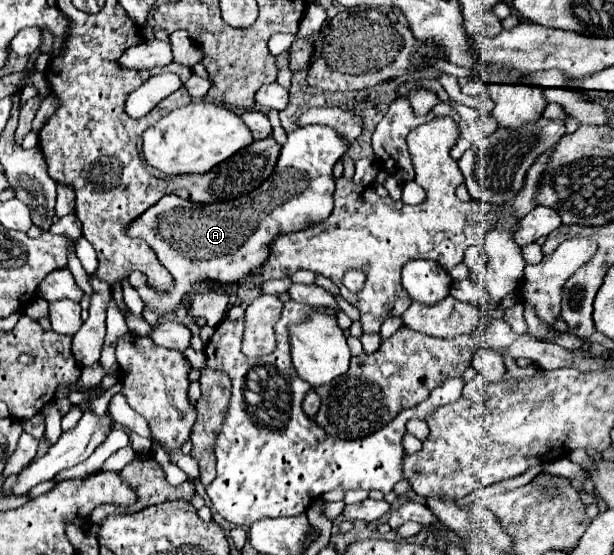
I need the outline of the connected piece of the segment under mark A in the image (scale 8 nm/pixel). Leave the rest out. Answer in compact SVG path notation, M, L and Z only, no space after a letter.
M330 126L296 128L296 130L288 132L288 140L282 146L282 154L280 154L280 160L278 160L278 166L276 166L272 178L268 178L268 182L264 182L260 188L256 188L248 196L242 196L242 198L236 198L230 202L210 204L210 206L208 204L206 206L192 204L188 200L180 200L178 196L164 196L158 204L148 208L140 216L140 220L136 220L136 224L132 224L132 228L128 228L128 232L132 232L132 236L136 236L136 238L146 240L150 244L150 248L154 248L158 262L172 274L174 284L166 292L156 292L154 286L148 286L144 272L132 272L130 284L138 290L140 298L144 300L144 306L154 312L160 312L160 314L174 312L180 306L182 296L186 292L192 292L206 278L220 282L220 284L240 282L242 278L250 276L256 268L260 268L260 264L264 264L264 260L268 258L268 242L272 242L272 238L276 238L276 234L292 232L296 228L306 228L310 224L320 224L322 220L326 220L334 208L332 168L340 160L340 156L348 150L348 146L350 144Z

